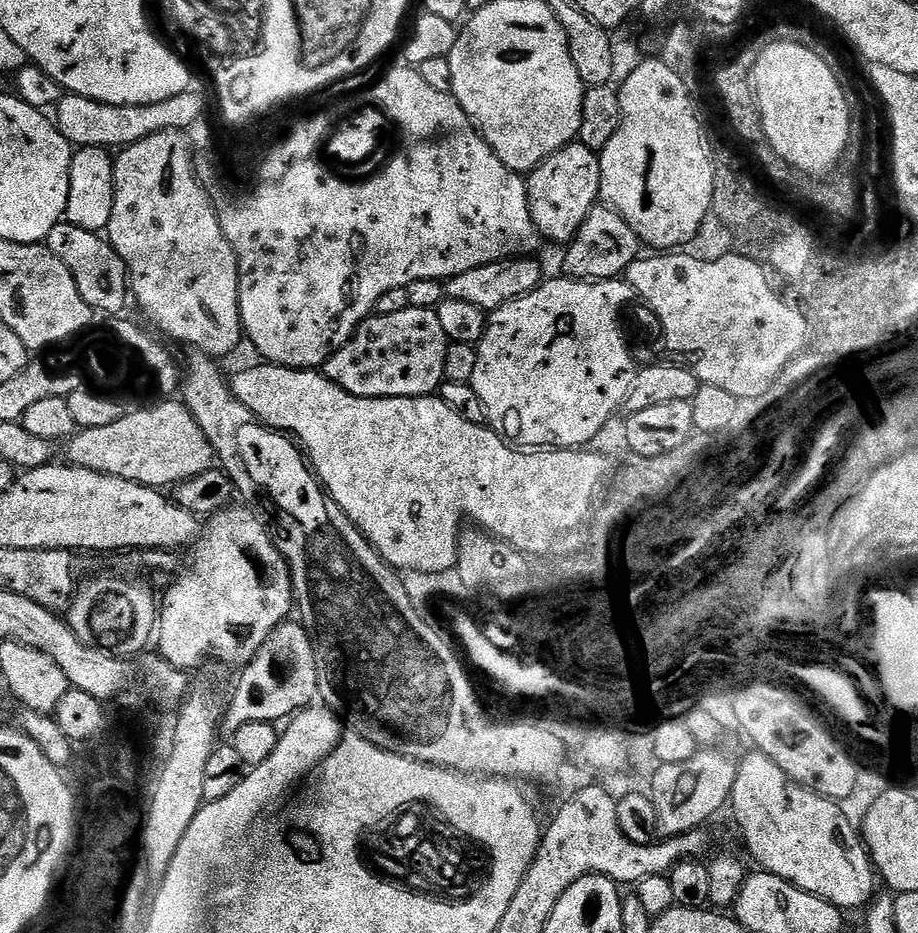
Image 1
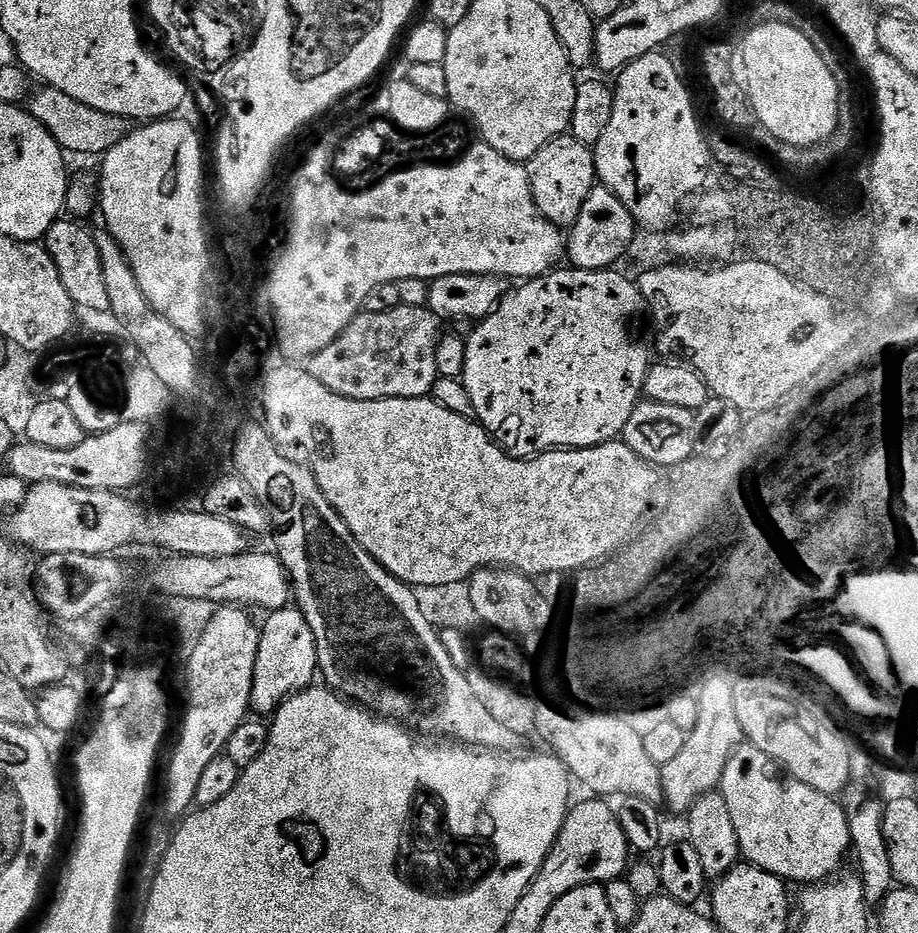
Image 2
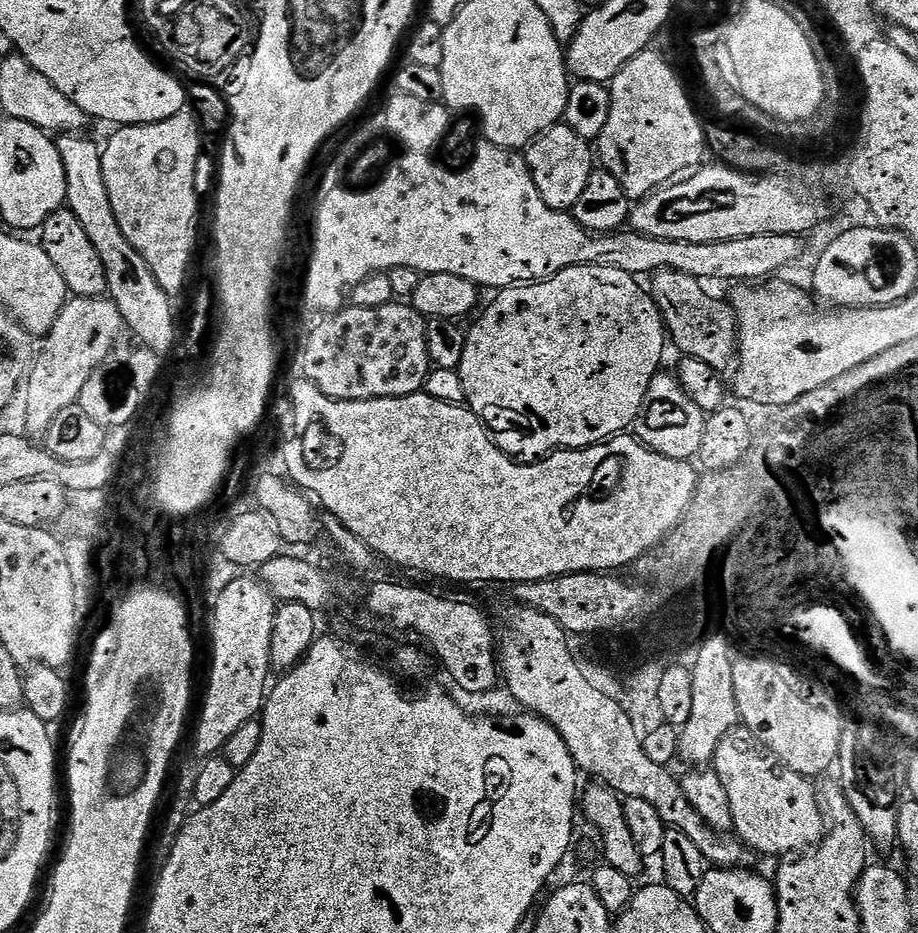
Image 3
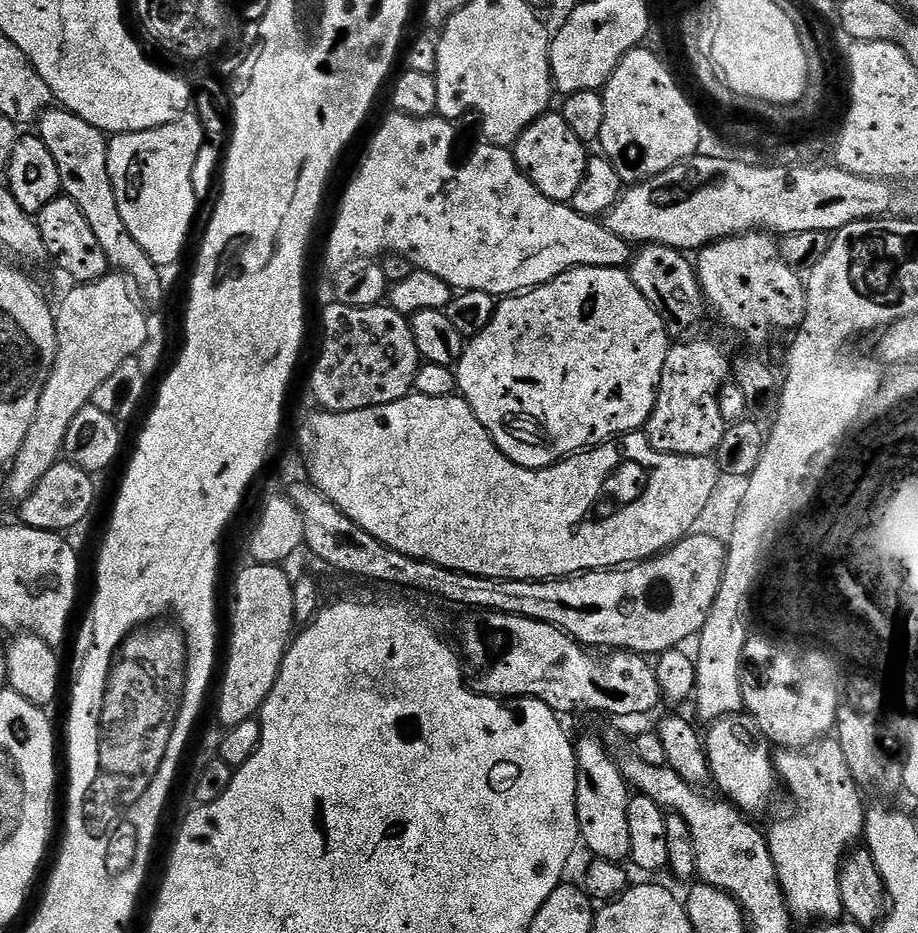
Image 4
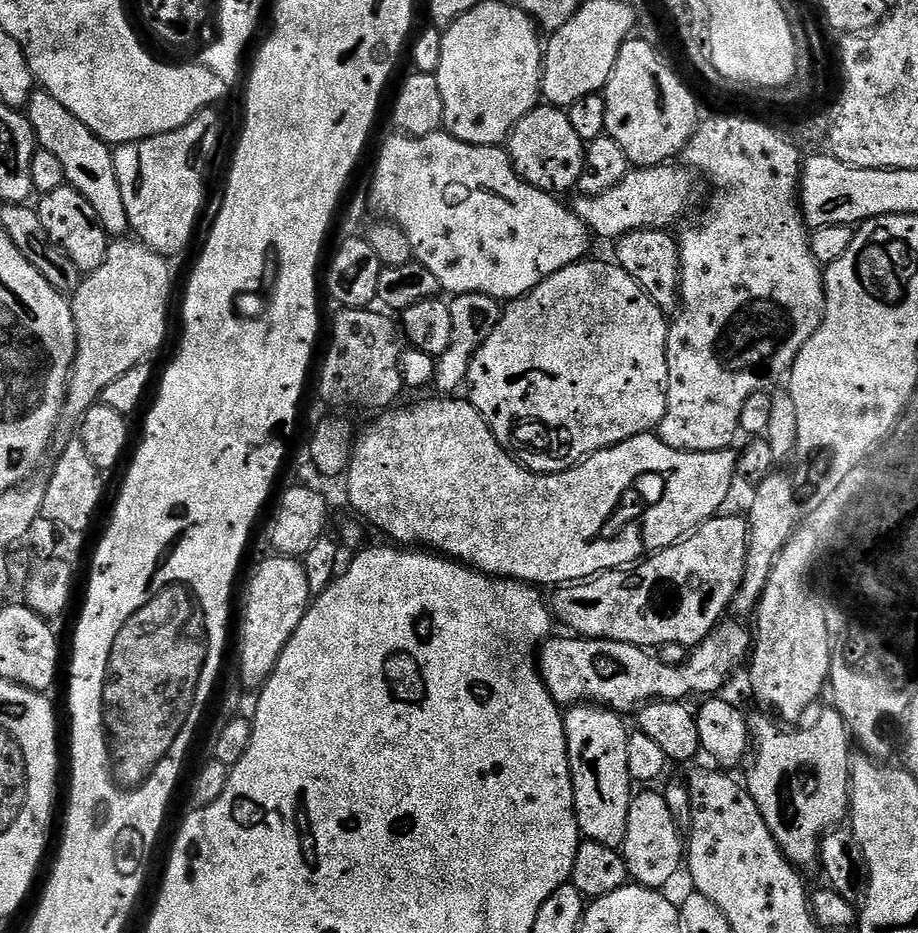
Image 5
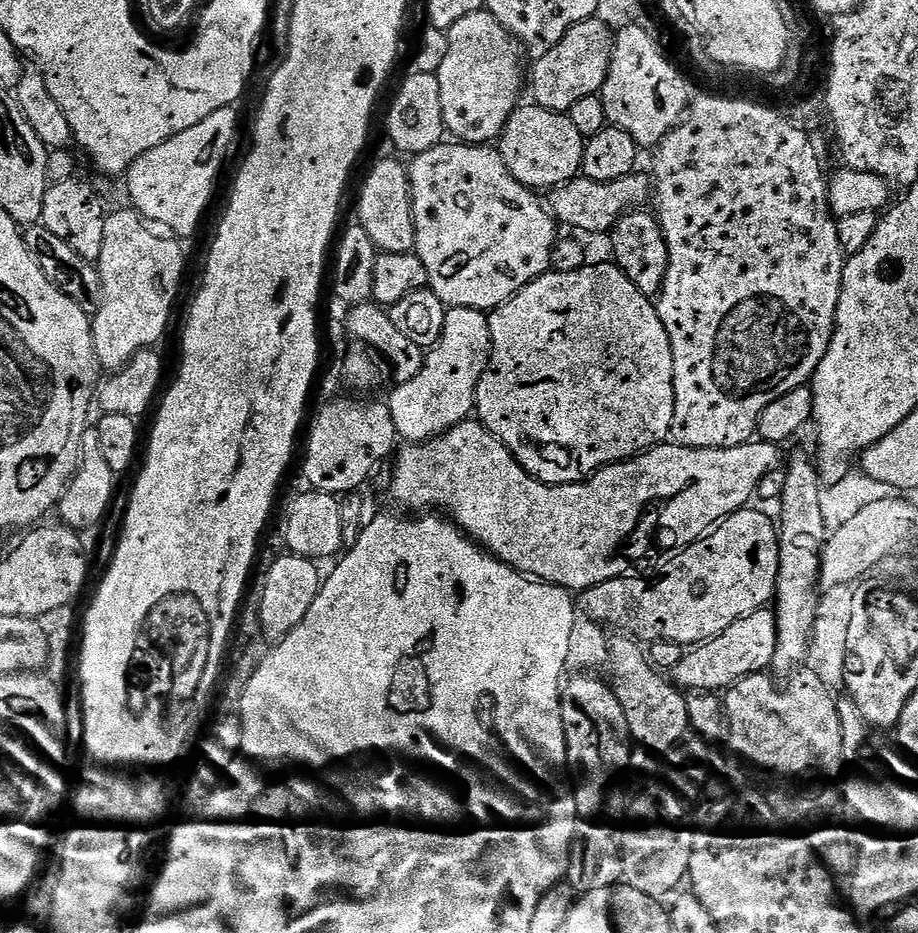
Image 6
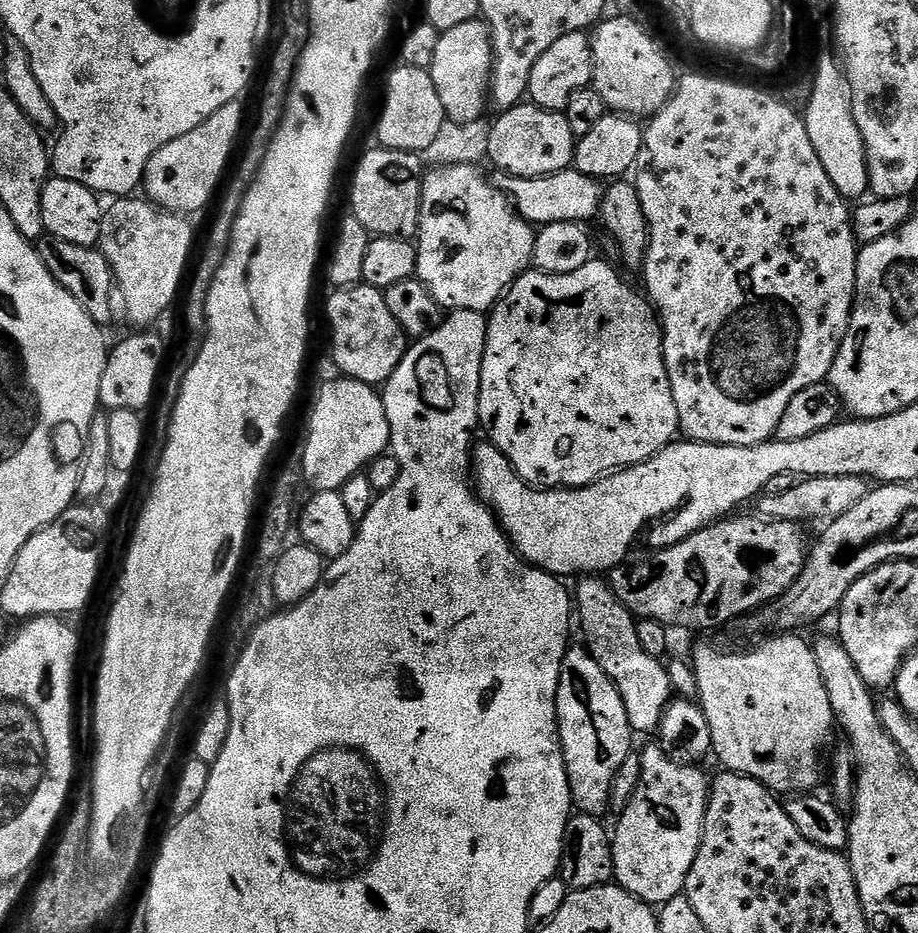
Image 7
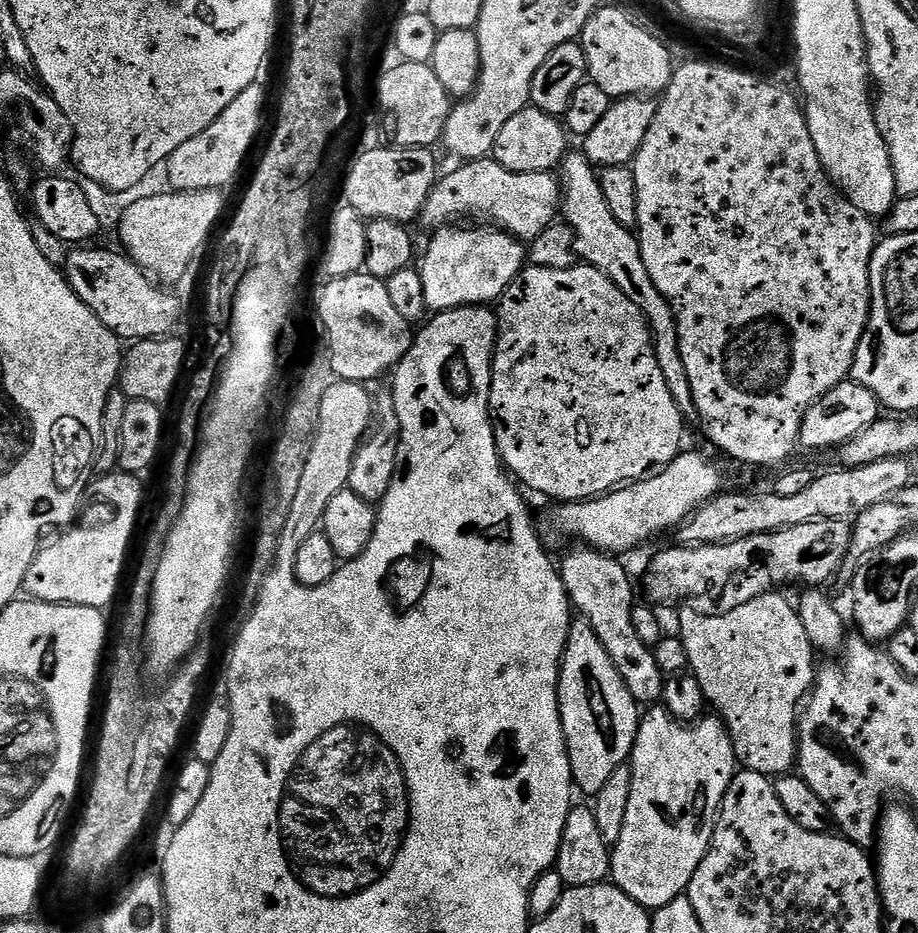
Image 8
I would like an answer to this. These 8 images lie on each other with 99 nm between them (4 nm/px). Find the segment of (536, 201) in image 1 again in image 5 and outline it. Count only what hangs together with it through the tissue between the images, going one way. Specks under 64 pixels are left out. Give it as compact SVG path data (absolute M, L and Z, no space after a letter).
M538 106L533 112L526 114L526 118L519 120L512 128L512 134L506 141L506 151L508 157L512 159L516 173L526 182L530 182L530 186L553 194L564 194L560 192L568 192L571 188L573 191L579 185L582 178L585 147L586 141L578 138L578 133L574 131L574 126L570 126L567 111L555 106Z

